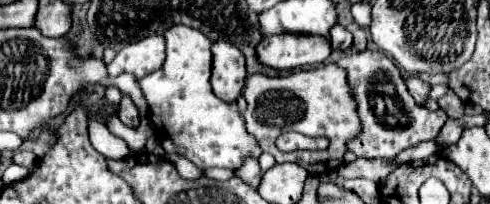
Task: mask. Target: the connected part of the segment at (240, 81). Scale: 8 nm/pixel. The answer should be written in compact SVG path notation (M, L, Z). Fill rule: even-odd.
M215 42L213 48L213 76L211 86L215 96L227 102L237 102L241 90L245 86L245 58L235 44L229 42Z

